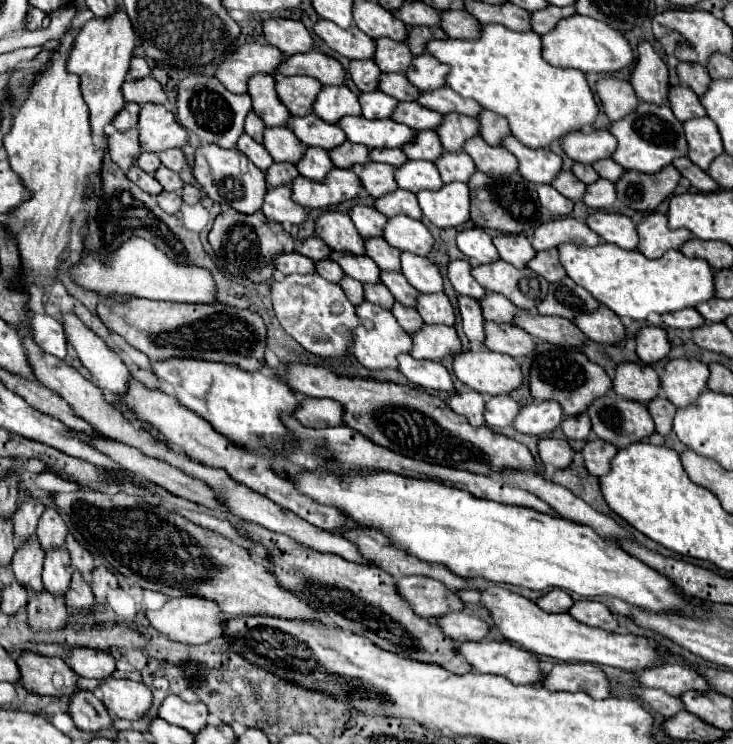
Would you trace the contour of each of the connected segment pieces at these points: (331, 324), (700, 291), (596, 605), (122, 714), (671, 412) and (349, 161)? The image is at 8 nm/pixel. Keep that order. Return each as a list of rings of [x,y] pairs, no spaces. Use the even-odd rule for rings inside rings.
[[[319,274],[285,276],[271,286],[273,308],[281,328],[293,336],[305,350],[319,358],[341,358],[351,350],[353,330],[359,326],[355,306],[347,300],[343,288]]]
[[[609,242],[599,246],[559,246],[561,264],[567,276],[579,286],[589,290],[601,304],[617,312],[621,318],[629,316],[633,320],[647,320],[651,312],[667,314],[683,308],[695,308],[701,302],[715,298],[715,276],[705,260],[687,258],[679,250],[669,250],[663,258],[649,260],[639,250],[621,250]]]
[[[579,600],[573,604],[573,608],[569,612],[581,624],[597,626],[597,628],[613,630],[613,632],[617,630],[615,616],[611,614],[611,610],[605,604],[601,604],[597,600]]]
[[[107,678],[97,694],[111,714],[125,720],[141,720],[153,704],[151,690],[137,680]]]
[[[663,394],[659,396],[659,400],[653,400],[653,404],[647,404],[647,408],[655,422],[655,430],[661,436],[667,436],[673,430],[673,416],[675,416],[677,408],[669,400],[665,400]]]
[[[349,140],[345,144],[341,144],[341,148],[335,148],[329,154],[333,156],[333,164],[337,168],[353,168],[355,164],[367,164],[367,162],[371,162],[369,148],[365,148],[361,144],[353,144]]]

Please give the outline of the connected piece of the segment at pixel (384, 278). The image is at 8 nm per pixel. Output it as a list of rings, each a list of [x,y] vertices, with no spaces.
[[[381,272],[381,282],[391,290],[395,300],[401,302],[403,306],[409,306],[409,308],[417,306],[419,292],[405,280],[401,272]]]

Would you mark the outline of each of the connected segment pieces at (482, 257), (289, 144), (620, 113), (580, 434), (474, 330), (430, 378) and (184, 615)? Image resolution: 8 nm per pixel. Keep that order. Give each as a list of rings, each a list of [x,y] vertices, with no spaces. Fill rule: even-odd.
[[[469,228],[459,232],[457,246],[465,256],[469,256],[473,264],[491,264],[499,260],[497,248],[483,228]]]
[[[265,128],[263,146],[269,150],[275,162],[289,162],[297,164],[303,156],[307,146],[289,130],[289,128]]]
[[[603,78],[597,82],[597,92],[601,98],[601,108],[609,116],[609,120],[623,120],[639,106],[639,98],[635,96],[631,82],[627,80]]]
[[[587,414],[573,416],[561,422],[561,430],[569,440],[589,440],[591,438],[591,420]]]
[[[459,296],[459,314],[463,320],[463,330],[471,342],[485,342],[485,318],[477,300]]]
[[[405,354],[399,356],[399,370],[401,374],[413,382],[415,386],[421,386],[425,390],[441,390],[441,392],[455,392],[455,384],[451,380],[451,374],[447,372],[447,368],[441,362],[433,362],[433,360],[415,360],[413,356]]]
[[[181,596],[181,598],[169,598],[161,610],[147,612],[147,620],[153,624],[155,630],[159,630],[163,636],[167,636],[173,642],[205,644],[211,638],[221,636],[221,620],[225,620],[225,616],[209,600],[203,600],[197,596]]]

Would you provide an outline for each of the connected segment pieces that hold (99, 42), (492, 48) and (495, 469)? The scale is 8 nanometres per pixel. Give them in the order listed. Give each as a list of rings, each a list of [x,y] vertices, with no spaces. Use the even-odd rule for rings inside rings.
[[[125,12],[113,16],[113,20],[89,20],[73,42],[71,56],[67,58],[67,72],[77,74],[81,78],[81,94],[89,106],[91,132],[97,138],[105,138],[105,126],[111,124],[115,116],[123,110],[125,100],[121,94],[121,86],[129,72],[133,48],[135,34]]]
[[[485,24],[479,40],[431,40],[427,52],[439,62],[451,66],[451,72],[447,76],[449,88],[453,88],[465,98],[477,100],[479,104],[483,104],[483,108],[505,116],[509,120],[513,136],[529,148],[547,148],[571,132],[593,132],[593,124],[599,114],[599,104],[595,102],[585,74],[579,70],[555,68],[545,62],[541,56],[541,38],[535,32],[523,34],[505,26]]]
[[[289,364],[279,370],[279,374],[295,392],[303,392],[315,398],[333,398],[341,402],[345,408],[345,424],[349,428],[359,430],[375,444],[381,444],[393,452],[401,452],[403,456],[425,460],[429,464],[461,468],[483,476],[501,474],[503,470],[523,470],[537,474],[537,462],[527,446],[503,434],[495,434],[487,426],[473,428],[443,400],[419,388],[375,382],[371,378],[335,376],[327,368],[305,364]]]

